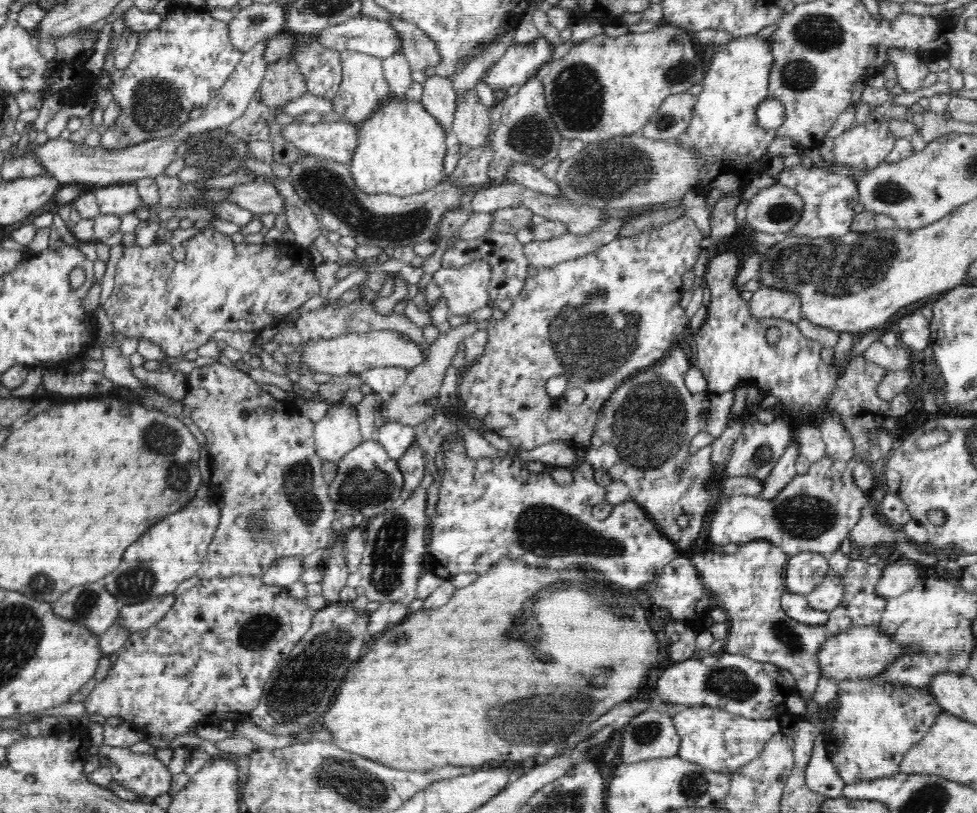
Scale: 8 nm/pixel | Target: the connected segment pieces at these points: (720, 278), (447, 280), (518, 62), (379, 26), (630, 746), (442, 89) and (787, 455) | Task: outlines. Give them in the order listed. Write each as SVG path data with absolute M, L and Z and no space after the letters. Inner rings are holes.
M718 249L716 254L711 254L704 274L704 284L710 289L711 301L707 307L707 317L694 333L696 340L696 359L693 364L700 369L707 382L707 388L712 393L724 394L732 391L736 385L745 384L749 388L758 387L766 395L772 395L775 400L781 402L791 412L793 422L815 420L816 414L826 404L830 398L836 383L841 374L838 373L835 366L826 364L820 357L822 345L810 338L806 338L793 322L782 320L780 318L754 318L749 311L749 302L742 299L738 286L734 281L738 274L738 268L741 267L737 254L726 250ZM776 326L781 332L781 338L775 345L770 345L766 341L766 330Z
M481 258L460 268L442 267L433 274L433 281L446 298L450 315L468 316L475 310L487 306L490 301L490 265Z
M542 36L530 45L515 43L506 50L506 54L495 62L481 78L490 88L506 90L514 84L522 86L528 79L536 76L538 69L552 60L551 43Z
M366 16L327 27L312 38L339 53L343 50L363 52L382 60L402 51L400 36L388 22Z
M648 709L632 718L625 728L619 753L622 762L635 763L678 754L680 737L668 714Z
M435 74L427 77L423 83L421 104L428 114L431 114L445 130L451 131L454 112L457 108L457 97L450 77Z
M792 442L791 446L782 454L771 474L763 481L763 489L758 499L770 501L774 499L792 479L797 476L796 460L800 456L798 443Z

